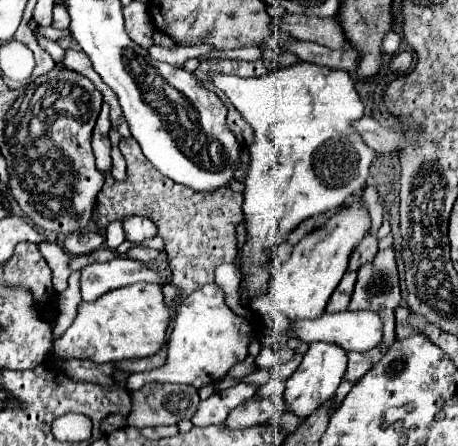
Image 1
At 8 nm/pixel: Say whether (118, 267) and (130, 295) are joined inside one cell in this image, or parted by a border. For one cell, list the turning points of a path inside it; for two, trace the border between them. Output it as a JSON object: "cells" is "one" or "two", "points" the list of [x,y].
{"cells":"two","points":[[82,301],[86,303],[94,302],[103,294],[111,292],[111,290],[118,290],[138,283],[154,284],[155,286],[162,287]]}

